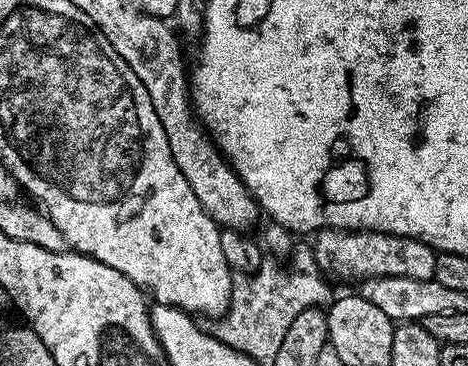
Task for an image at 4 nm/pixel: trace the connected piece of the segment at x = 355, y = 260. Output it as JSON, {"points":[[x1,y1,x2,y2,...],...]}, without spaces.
{"points":[[318,230,311,247,318,268,325,276,334,278,382,278,383,276,411,276,411,280,430,281,435,276,438,251,414,238,394,234,380,234,374,230]]}

